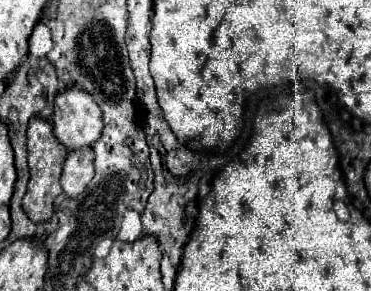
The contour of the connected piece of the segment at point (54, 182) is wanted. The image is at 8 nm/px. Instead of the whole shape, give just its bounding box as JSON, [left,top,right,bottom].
[22,120,66,224]

